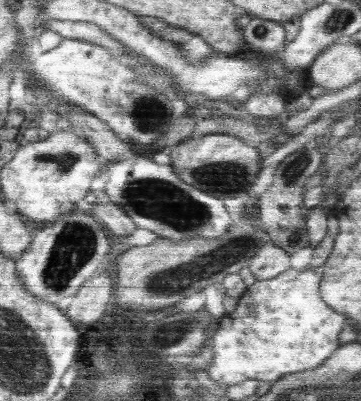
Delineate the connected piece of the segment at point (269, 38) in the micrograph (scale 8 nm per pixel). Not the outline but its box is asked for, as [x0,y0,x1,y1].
[242,16,286,53]

